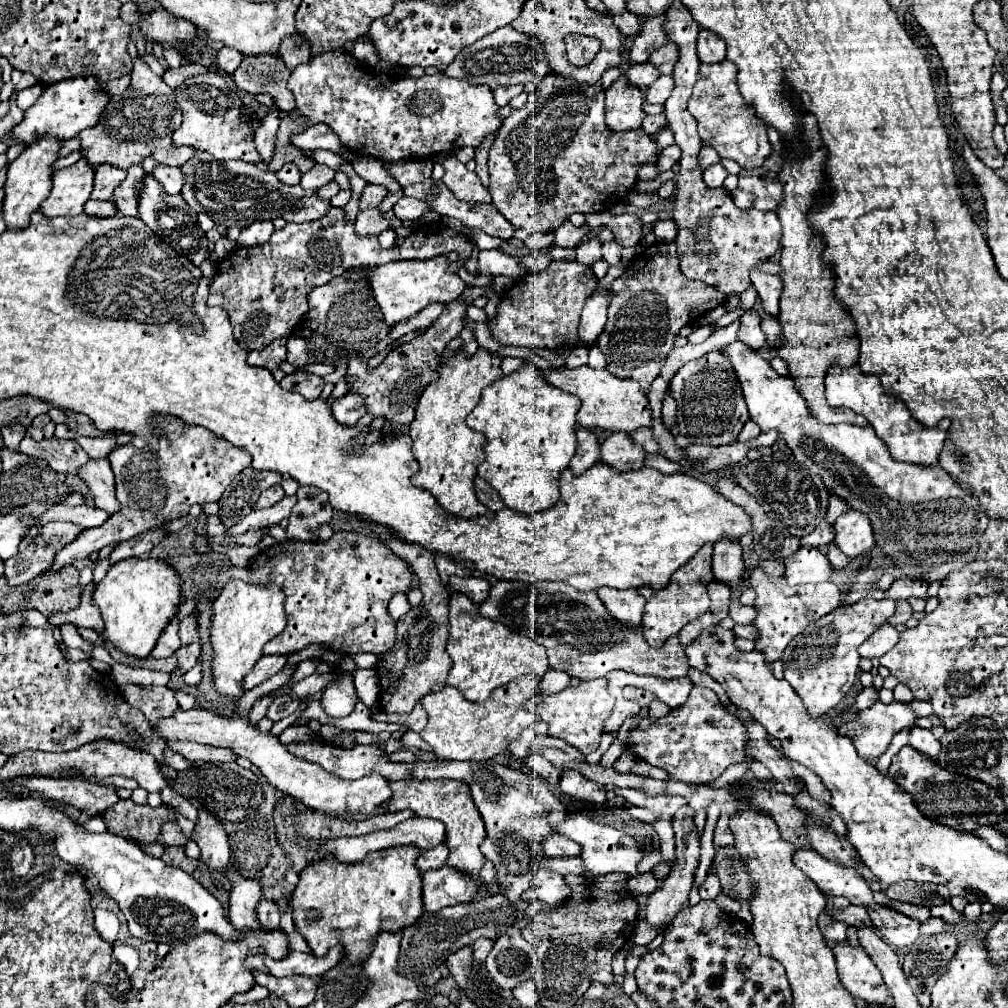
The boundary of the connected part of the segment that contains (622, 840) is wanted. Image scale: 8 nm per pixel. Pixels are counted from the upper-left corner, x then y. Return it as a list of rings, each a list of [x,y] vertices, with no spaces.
[[[581,813],[565,817],[565,821],[555,825],[553,829],[555,833],[581,845],[579,859],[583,861],[583,867],[585,867],[585,873],[583,873],[585,879],[595,879],[599,875],[609,875],[609,873],[627,873],[629,877],[637,875],[637,865],[641,861],[641,843],[637,843],[631,835],[619,829],[613,829],[605,823],[595,823]]]

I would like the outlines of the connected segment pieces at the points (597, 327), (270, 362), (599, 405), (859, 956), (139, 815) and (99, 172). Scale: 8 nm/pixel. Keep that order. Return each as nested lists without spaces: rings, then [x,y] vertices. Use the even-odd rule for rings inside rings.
[[[599,291],[599,293],[593,293],[587,301],[587,305],[583,307],[581,325],[579,325],[579,343],[581,345],[591,347],[597,341],[597,337],[601,335],[605,321],[607,321],[607,301],[609,301],[607,291]]]
[[[281,337],[281,339],[275,339],[271,345],[259,349],[259,351],[249,351],[247,363],[275,371],[279,367],[279,363],[285,361],[285,343],[287,343],[287,337]]]
[[[581,365],[577,369],[555,367],[541,369],[545,381],[561,391],[573,393],[581,399],[581,407],[577,411],[577,425],[585,429],[605,429],[605,431],[635,431],[639,427],[651,427],[651,409],[647,395],[635,385],[635,381],[621,381],[619,377],[607,373],[605,369],[591,369],[589,365]]]
[[[849,945],[837,947],[835,959],[841,983],[853,997],[863,999],[865,1003],[879,1005],[887,1003],[889,989],[883,983],[881,971],[861,947],[859,949],[853,949]]]
[[[119,799],[117,805],[105,809],[101,817],[109,833],[135,839],[141,845],[161,843],[161,827],[167,821],[177,821],[171,805],[135,805],[131,799]]]
[[[99,165],[95,167],[95,183],[91,199],[111,199],[111,193],[119,181],[125,179],[125,171],[113,165]]]

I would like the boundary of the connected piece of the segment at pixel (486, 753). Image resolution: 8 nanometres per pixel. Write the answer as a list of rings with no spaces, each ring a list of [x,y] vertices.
[[[523,675],[507,685],[499,687],[485,703],[471,703],[459,691],[443,687],[437,693],[429,693],[421,699],[421,705],[429,717],[427,727],[421,731],[421,739],[427,741],[439,761],[443,759],[469,759],[469,761],[489,761],[503,753],[509,743],[529,725],[537,721],[533,713],[525,709],[525,703],[539,689],[541,679],[535,675]]]

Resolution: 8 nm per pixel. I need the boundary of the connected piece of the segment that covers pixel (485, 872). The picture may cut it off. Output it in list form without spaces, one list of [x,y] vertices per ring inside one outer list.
[[[485,861],[483,869],[481,869],[481,879],[487,883],[487,889],[489,889],[491,895],[495,895],[499,891],[497,885],[495,885],[495,869],[493,869],[493,865],[489,861]]]

